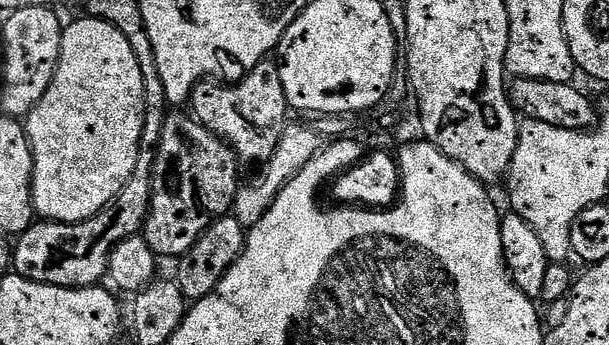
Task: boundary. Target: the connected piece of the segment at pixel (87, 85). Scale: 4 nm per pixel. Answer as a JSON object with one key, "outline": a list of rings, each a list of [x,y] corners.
{"outline":[[[85,18],[62,29],[62,49],[51,85],[30,115],[25,117],[26,137],[34,159],[35,213],[43,221],[78,224],[104,210],[134,177],[144,126],[144,78],[140,62],[124,34],[106,20]]]}

